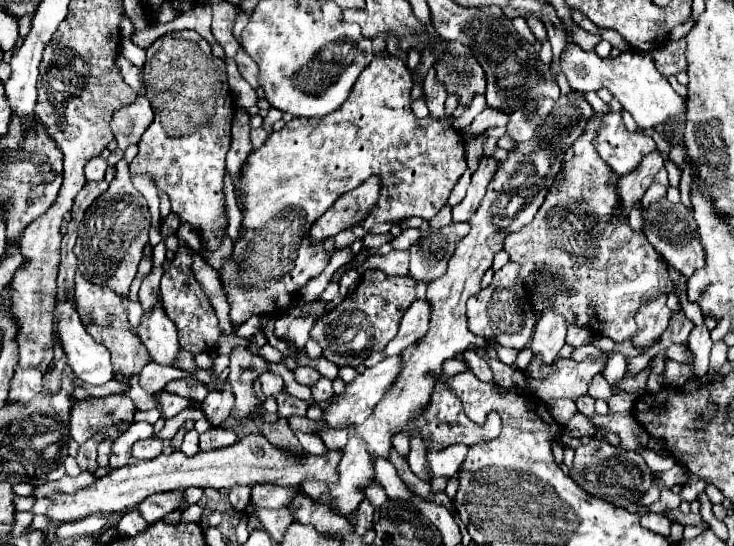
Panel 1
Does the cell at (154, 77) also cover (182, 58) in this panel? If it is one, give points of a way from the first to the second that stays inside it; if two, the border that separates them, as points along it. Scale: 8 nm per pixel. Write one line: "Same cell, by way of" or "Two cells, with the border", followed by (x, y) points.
Same cell, by way of (172, 72)

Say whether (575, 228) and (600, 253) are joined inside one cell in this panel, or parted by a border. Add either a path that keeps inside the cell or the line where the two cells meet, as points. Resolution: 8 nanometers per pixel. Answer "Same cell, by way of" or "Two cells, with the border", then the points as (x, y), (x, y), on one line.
Same cell, by way of (572, 242), (590, 253)

